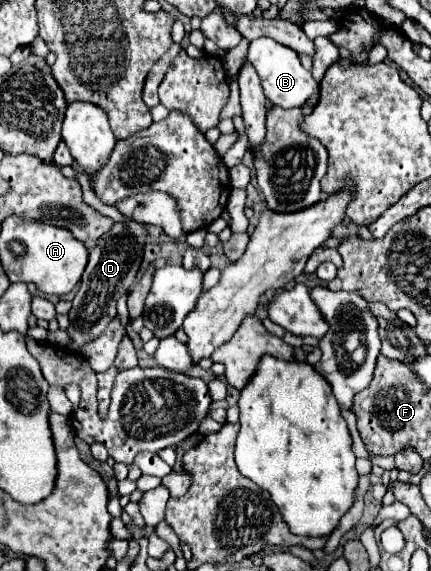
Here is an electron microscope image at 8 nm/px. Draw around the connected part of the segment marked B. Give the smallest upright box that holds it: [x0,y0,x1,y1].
[247,38,317,108]

